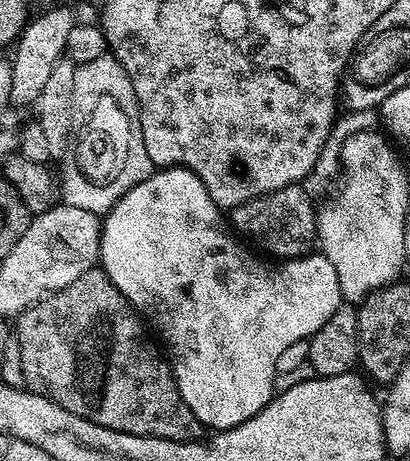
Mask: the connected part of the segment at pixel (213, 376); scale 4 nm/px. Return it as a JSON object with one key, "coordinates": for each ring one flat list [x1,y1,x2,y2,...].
{"coordinates":[[166,167,146,174,143,182,132,187,122,199,117,200,113,208,104,216,99,236,100,270,104,271,111,285,129,302,130,307,137,312,138,316,144,317,147,323,147,318,149,318,150,324,148,323,148,326,150,328,153,326,157,330,157,335,161,338,162,345,165,346,166,352,164,351,164,354,168,356,167,362,172,370,179,397,187,405,187,409,191,409,191,413,195,413,195,417,201,422,202,428,212,429,214,432,231,429,235,425,255,417,255,413,262,411,275,394,273,379,278,375,279,353,283,353,283,349,287,349,287,345,295,345,295,341,310,339,316,331,323,329,323,325,327,325,331,313,335,313,335,309,339,309,343,305,341,290,339,289,339,277,335,277,335,269,331,265,331,261,327,261,325,255,306,253,298,255,296,259,266,261,254,254,252,250,242,246,230,234,227,227,227,232,225,232,225,227,221,224,221,215,223,215,222,208,217,207,215,201,211,201,203,181,199,181,199,177,195,177,195,173,191,173,186,167]]}

